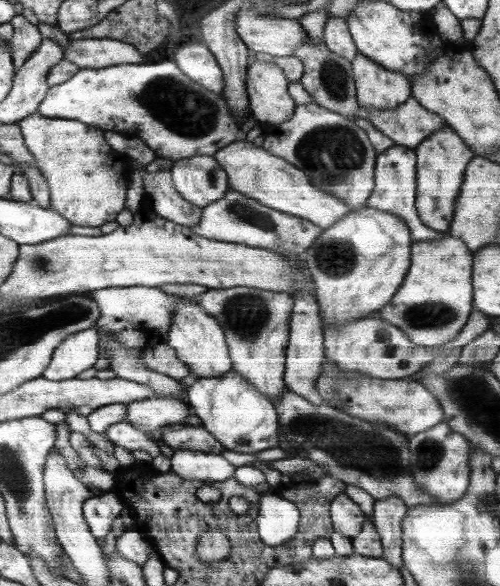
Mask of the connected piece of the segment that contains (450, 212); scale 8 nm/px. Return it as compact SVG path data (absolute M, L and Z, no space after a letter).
M447 124L417 145L415 152L418 184L416 209L419 218L429 228L447 233L452 218L455 216L456 200L462 182L465 180L467 166L477 154Z

